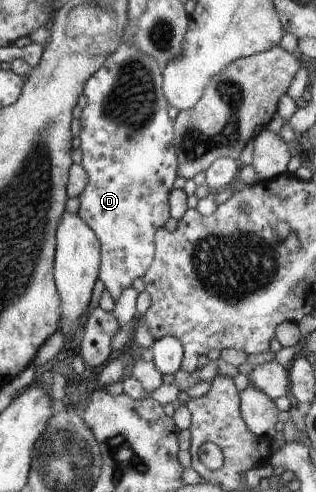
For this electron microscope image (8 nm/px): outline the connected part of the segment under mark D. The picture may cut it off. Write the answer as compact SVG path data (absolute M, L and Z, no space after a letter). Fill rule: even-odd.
M121 40L119 47L105 59L102 66L96 72L93 72L93 75L84 85L83 94L87 97L88 103L87 106L83 108L82 115L79 119L81 129L75 143L76 146L81 149L82 161L80 164L88 173L88 180L90 183L87 184L87 187L79 196L80 207L78 214L81 216L81 219L85 220L86 225L95 232L95 235L99 240L101 259L98 278L103 281L105 289L112 295L115 303L118 302L122 291L131 288L131 284L138 277L143 278L147 269L152 265L156 252L156 245L154 242L156 231L159 228L163 228L170 218L169 196L171 191L174 190L174 181L178 176L178 159L174 148L174 121L171 120L167 114L167 107L169 107L169 104L162 90L162 70L163 66L159 65L153 58L142 54L133 44L127 44L125 41Z

